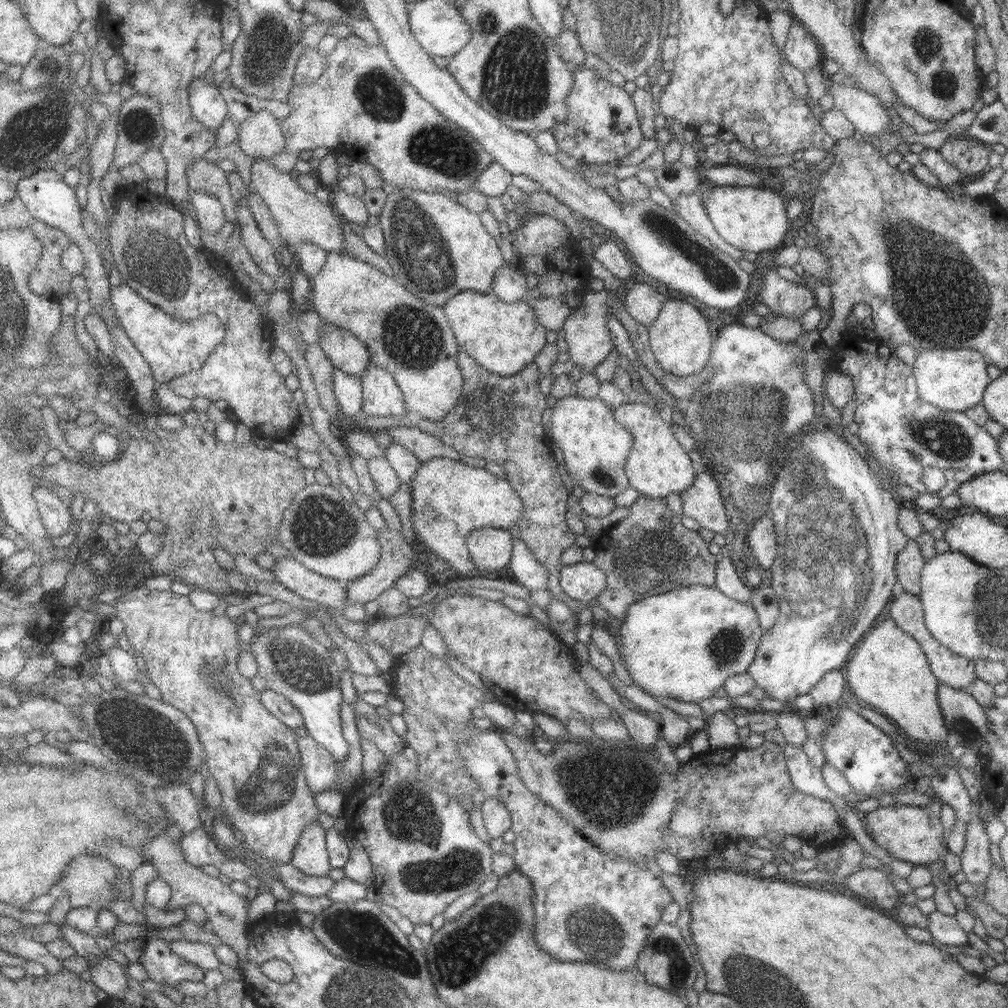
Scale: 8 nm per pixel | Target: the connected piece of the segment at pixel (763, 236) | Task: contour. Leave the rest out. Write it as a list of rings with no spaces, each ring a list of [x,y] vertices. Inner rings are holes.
[[[718,186],[712,189],[712,193],[708,194],[705,201],[706,212],[718,231],[718,234],[728,244],[738,248],[738,250],[746,250],[746,252],[766,252],[767,250],[774,250],[781,246],[786,238],[786,232],[792,226],[787,213],[787,207],[784,206],[784,200],[780,192],[775,192],[772,189],[767,189],[764,186]]]

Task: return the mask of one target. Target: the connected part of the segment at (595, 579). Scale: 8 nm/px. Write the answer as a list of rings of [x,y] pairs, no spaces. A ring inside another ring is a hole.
[[[582,561],[578,564],[565,565],[561,581],[565,591],[572,598],[591,602],[605,590],[608,576],[592,561]]]

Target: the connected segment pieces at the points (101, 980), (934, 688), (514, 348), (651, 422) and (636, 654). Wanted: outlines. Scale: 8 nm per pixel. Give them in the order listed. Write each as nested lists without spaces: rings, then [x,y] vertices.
[[[110,959],[102,960],[91,967],[94,982],[112,995],[112,998],[122,998],[124,992],[130,988],[130,978],[120,962]]]
[[[892,618],[870,628],[845,666],[847,682],[856,698],[878,708],[878,712],[894,720],[896,726],[920,744],[946,746],[949,732],[938,700],[939,680],[933,675],[918,641],[896,627]]]
[[[468,289],[457,294],[444,307],[455,332],[458,332],[461,349],[478,360],[481,366],[500,376],[516,376],[526,371],[548,347],[547,326],[539,322],[539,316],[529,301],[510,304],[494,291],[483,293]]]
[[[630,398],[625,404],[613,410],[616,420],[633,433],[634,452],[630,452],[625,472],[631,488],[653,499],[664,499],[669,494],[681,493],[692,486],[697,475],[692,460],[657,410]]]
[[[693,584],[680,590],[650,594],[629,604],[626,618],[613,629],[619,655],[633,682],[644,692],[696,703],[714,697],[729,676],[746,673],[754,662],[763,635],[758,615],[749,602],[738,602],[717,588]]]

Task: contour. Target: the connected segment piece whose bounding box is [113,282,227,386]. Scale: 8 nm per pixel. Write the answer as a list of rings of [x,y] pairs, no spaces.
[[[126,282],[113,286],[113,303],[120,323],[150,362],[159,386],[170,384],[178,377],[202,370],[216,348],[224,344],[227,337],[225,322],[216,313],[209,312],[198,320],[185,322],[164,312],[157,304],[143,297]]]

